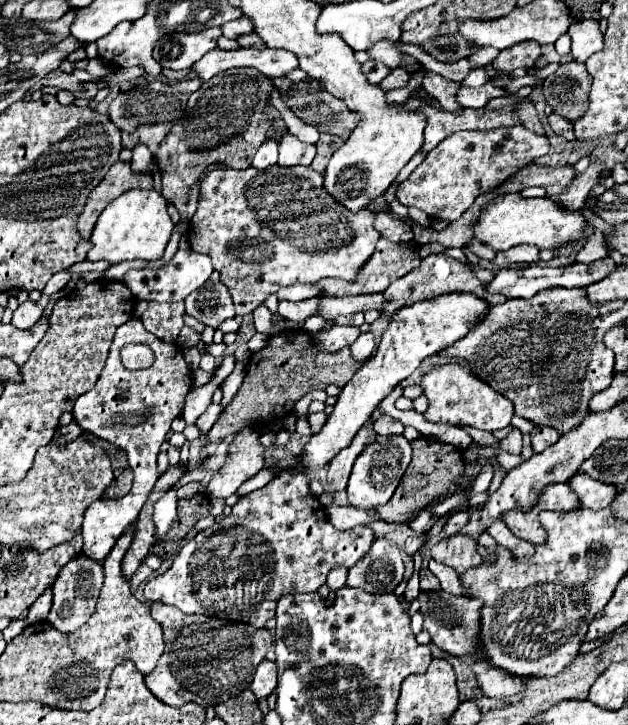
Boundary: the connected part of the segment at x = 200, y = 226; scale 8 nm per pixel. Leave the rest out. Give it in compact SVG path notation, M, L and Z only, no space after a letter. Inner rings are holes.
M279 167L259 169L213 169L201 181L199 207L189 223L191 249L209 255L213 269L221 273L221 281L229 287L237 315L253 313L263 301L281 287L295 283L315 283L325 277L341 277L355 281L361 267L375 253L379 233L373 227L375 213L361 209L357 213L345 209L323 187L321 173L311 167Z

